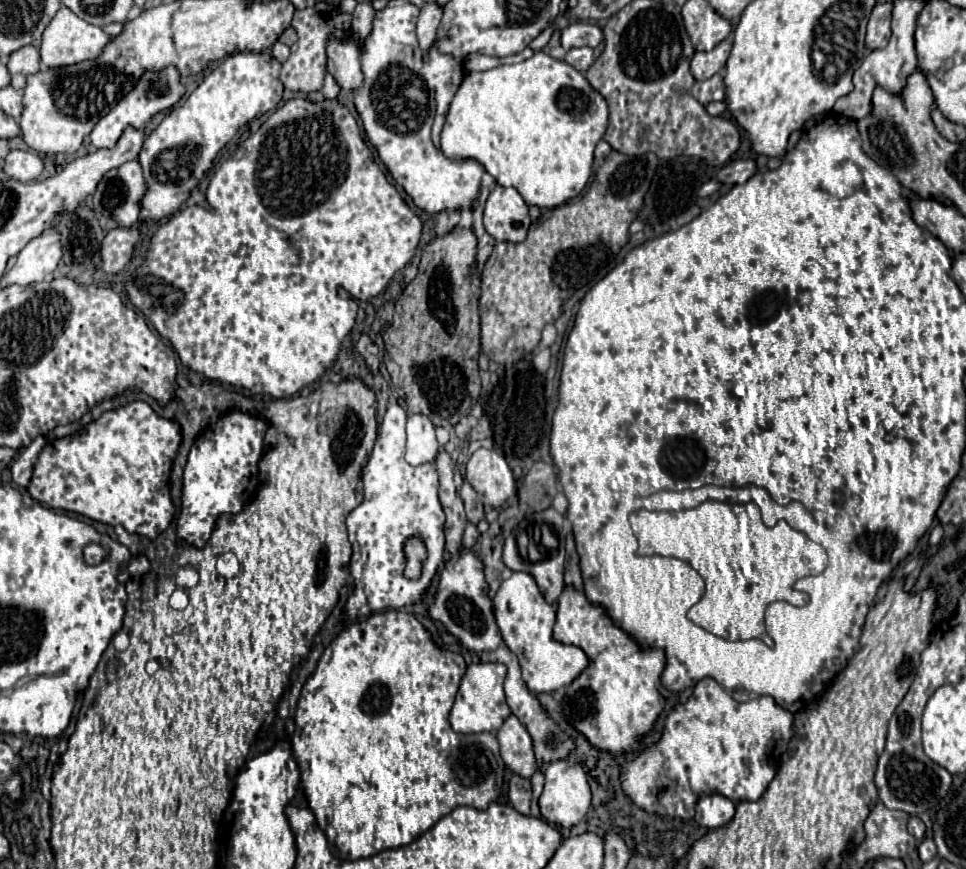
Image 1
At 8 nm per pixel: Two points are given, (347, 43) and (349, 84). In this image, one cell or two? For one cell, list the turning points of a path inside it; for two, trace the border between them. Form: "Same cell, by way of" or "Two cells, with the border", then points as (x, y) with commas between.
Same cell, by way of (350, 64)

